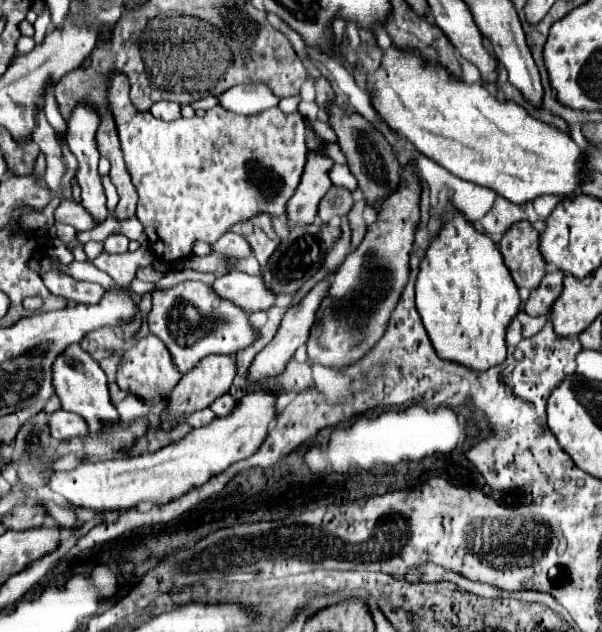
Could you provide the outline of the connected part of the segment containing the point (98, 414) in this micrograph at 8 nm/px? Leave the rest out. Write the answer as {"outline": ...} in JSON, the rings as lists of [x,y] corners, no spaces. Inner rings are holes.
{"outline":[[[71,345],[61,357],[57,357],[57,361],[53,365],[53,383],[55,383],[55,391],[61,399],[63,409],[85,417],[91,433],[99,433],[105,427],[105,423],[117,423],[119,421],[119,413],[117,413],[115,405],[111,403],[111,397],[109,397],[107,377],[103,373],[103,369],[79,345]]]}

